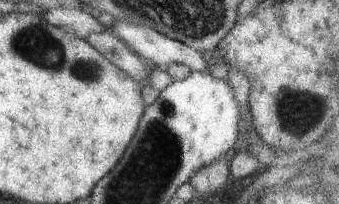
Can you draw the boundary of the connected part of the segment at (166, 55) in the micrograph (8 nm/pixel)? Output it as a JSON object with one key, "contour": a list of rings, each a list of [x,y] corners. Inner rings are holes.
{"contour":[[[122,20],[116,21],[116,25],[108,31],[120,38],[136,55],[142,57],[151,66],[164,69],[164,67],[170,64],[182,64],[188,67],[190,72],[208,72],[210,70],[210,66],[198,50],[170,39],[149,27],[123,22]]]}

